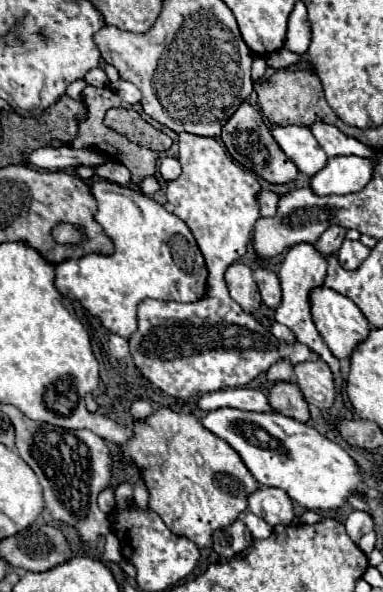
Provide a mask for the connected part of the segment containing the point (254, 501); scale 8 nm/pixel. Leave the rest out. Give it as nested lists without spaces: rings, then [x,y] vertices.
[[[261,486],[255,494],[249,496],[249,510],[263,518],[269,526],[291,524],[295,518],[291,498],[287,498],[287,494],[283,494],[279,488]]]

